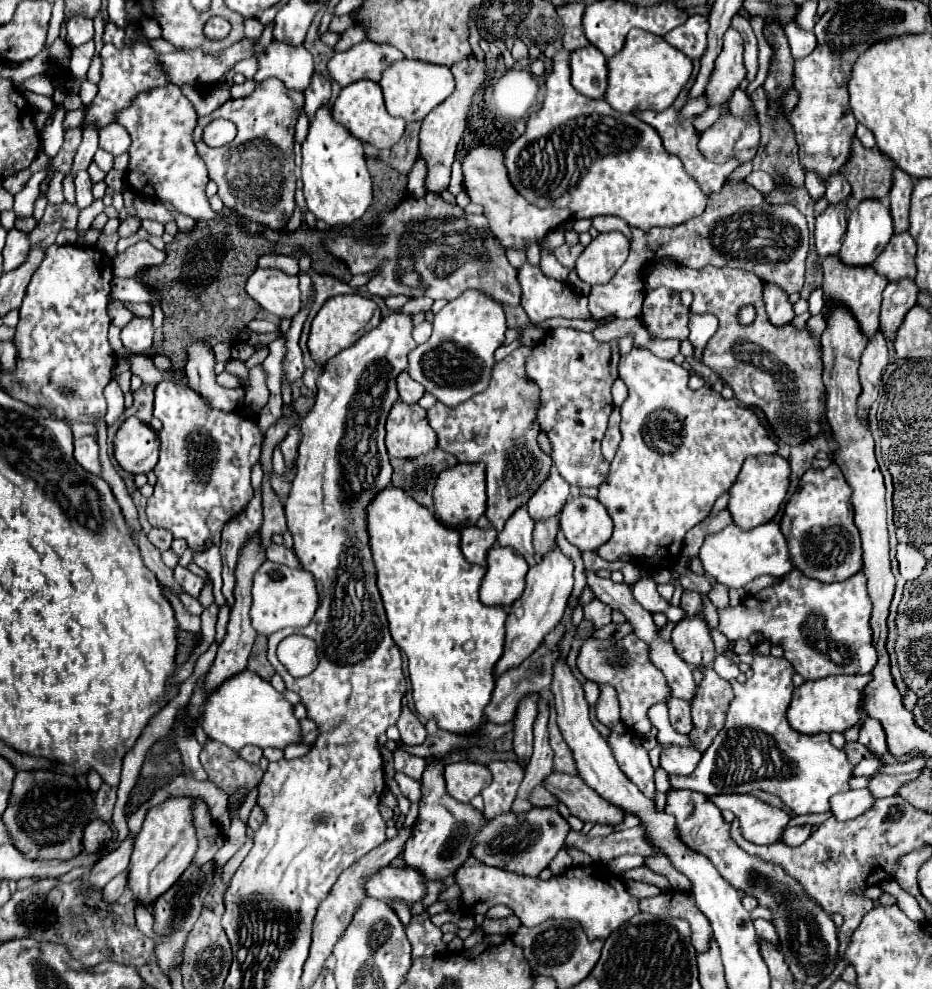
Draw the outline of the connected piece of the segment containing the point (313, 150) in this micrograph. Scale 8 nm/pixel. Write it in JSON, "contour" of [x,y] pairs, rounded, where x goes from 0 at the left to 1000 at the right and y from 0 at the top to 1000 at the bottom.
{"contour":[[[348,104],[335,118],[330,126],[330,137],[324,145],[324,187],[330,211],[337,215],[339,221],[350,223],[352,228],[376,228],[386,221],[399,205],[399,183],[391,163],[391,149],[388,143],[382,141],[371,128],[361,124],[354,116],[354,104]]]}

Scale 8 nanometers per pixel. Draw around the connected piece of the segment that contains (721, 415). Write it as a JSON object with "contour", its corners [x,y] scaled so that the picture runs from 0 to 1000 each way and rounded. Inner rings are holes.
{"contour":[[[680,349],[676,357],[667,359],[665,383],[670,383],[670,387],[676,393],[674,403],[665,412],[667,446],[655,470],[655,478],[644,490],[644,498],[642,498],[642,507],[650,511],[659,527],[659,539],[655,547],[642,555],[642,561],[655,569],[665,567],[670,561],[674,561],[676,565],[680,565],[693,575],[700,575],[700,577],[719,575],[730,565],[736,537],[762,521],[766,507],[792,482],[792,476],[798,464],[803,460],[833,458],[835,450],[826,444],[815,422],[805,412],[796,410],[792,403],[777,403],[773,397],[768,397],[762,391],[753,391],[749,395],[738,393],[738,375],[719,363],[704,361],[697,353]],[[710,416],[721,418],[719,424],[725,424],[732,430],[732,436],[727,436],[730,442],[721,444],[721,450],[715,448],[721,436],[710,434],[710,422],[708,422]],[[704,426],[706,426],[708,442],[700,440],[697,436],[697,430]]]}

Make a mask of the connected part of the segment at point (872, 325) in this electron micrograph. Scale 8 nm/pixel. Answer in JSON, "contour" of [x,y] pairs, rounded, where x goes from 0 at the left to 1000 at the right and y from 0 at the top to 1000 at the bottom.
{"contour":[[[899,258],[884,260],[882,262],[882,276],[884,276],[884,304],[886,306],[906,306],[916,321],[921,323],[925,337],[931,341],[944,331],[944,304],[946,304],[946,294],[953,288],[953,280],[940,276],[933,268],[929,270],[914,270],[901,264]]]}

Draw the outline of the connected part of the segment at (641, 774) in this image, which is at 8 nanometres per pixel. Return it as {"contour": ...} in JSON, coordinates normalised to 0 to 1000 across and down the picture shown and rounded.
{"contour":[[[667,729],[655,735],[652,753],[672,786],[676,786],[676,790],[680,790],[680,794],[685,794],[693,806],[702,808],[702,778],[697,774],[695,759],[689,753],[678,751],[678,745]]]}

